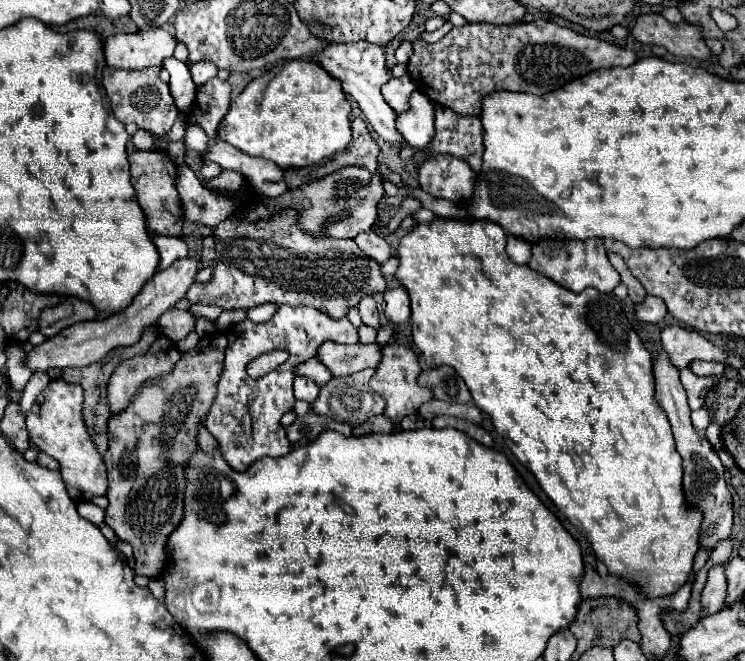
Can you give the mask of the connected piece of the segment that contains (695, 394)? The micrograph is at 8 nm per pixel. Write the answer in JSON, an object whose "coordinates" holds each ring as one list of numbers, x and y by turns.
{"coordinates":[[684,368,680,372,682,378,682,386,688,394,688,402,690,402,691,409,698,409,704,406,704,398,708,394,708,390,714,386,714,376,696,376,690,368]]}

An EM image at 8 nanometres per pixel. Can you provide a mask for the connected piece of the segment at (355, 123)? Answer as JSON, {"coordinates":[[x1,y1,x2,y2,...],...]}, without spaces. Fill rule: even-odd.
{"coordinates":[[354,118,352,120,352,140,344,152,338,152,332,156,332,160,328,160,330,172,342,166,364,166,370,172,374,172,378,166,376,164,378,152,380,152,380,146,370,136,366,122,362,118]]}

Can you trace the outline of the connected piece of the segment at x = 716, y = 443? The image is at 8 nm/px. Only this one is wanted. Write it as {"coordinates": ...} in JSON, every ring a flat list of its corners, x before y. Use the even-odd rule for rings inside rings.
{"coordinates":[[710,424,708,428,706,428,706,440,712,444,712,448,714,450,720,450,722,448,722,438,720,438,720,426,716,426,716,424]]}

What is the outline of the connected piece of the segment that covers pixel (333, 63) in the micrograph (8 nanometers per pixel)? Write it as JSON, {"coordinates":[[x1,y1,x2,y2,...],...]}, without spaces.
{"coordinates":[[344,42,344,44,328,44,318,56,312,56,310,60,318,62,330,76,342,82,342,90,346,96,354,98,360,106,360,110,366,114,366,120,372,124,372,128,390,144,404,144,402,136,398,136,398,130,394,128,394,116,396,112,384,102,380,88,384,82,390,78,402,77,407,74,407,66,399,64,392,69,392,74,386,72,386,62,384,62,384,48,376,44,366,44,366,42]]}

